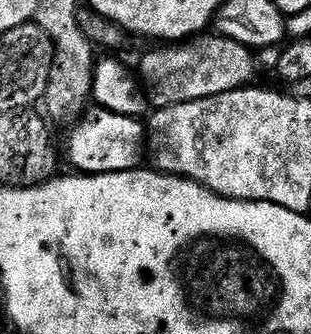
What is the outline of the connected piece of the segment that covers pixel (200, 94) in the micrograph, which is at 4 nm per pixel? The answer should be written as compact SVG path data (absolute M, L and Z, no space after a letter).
M204 34L177 46L164 46L140 62L140 75L153 109L190 103L247 87L254 76L253 51L219 34Z

